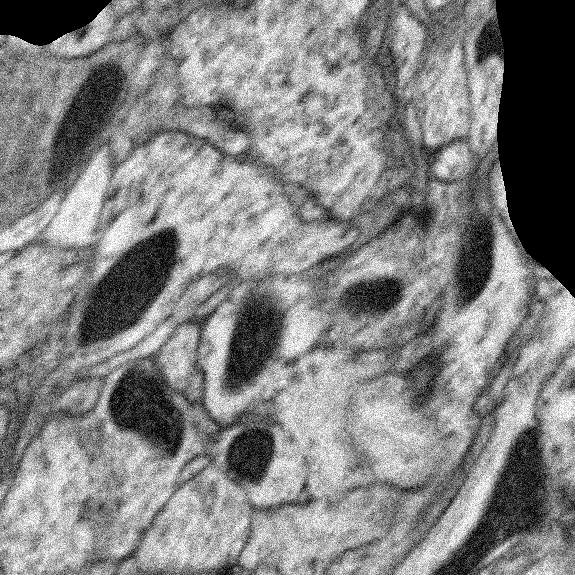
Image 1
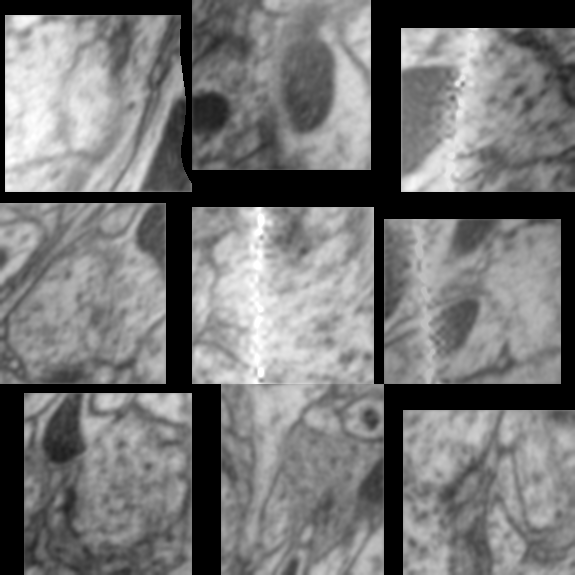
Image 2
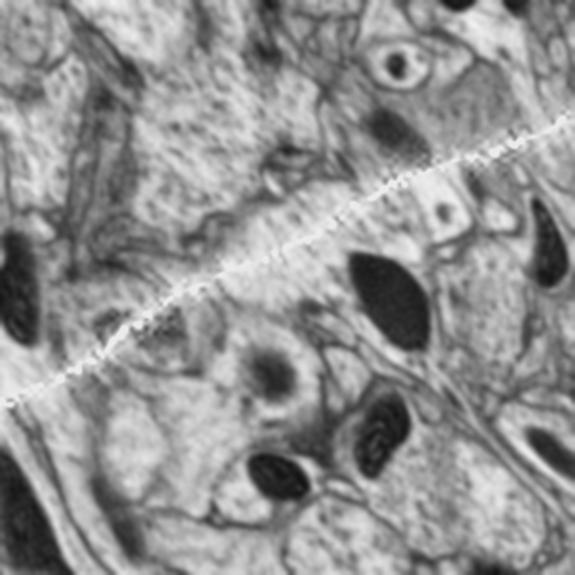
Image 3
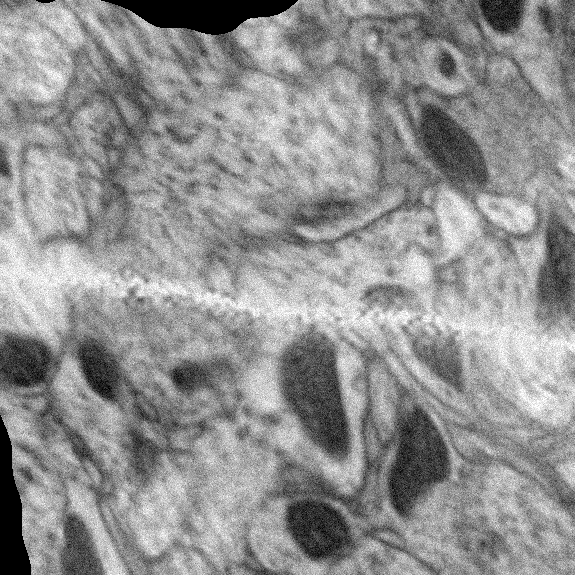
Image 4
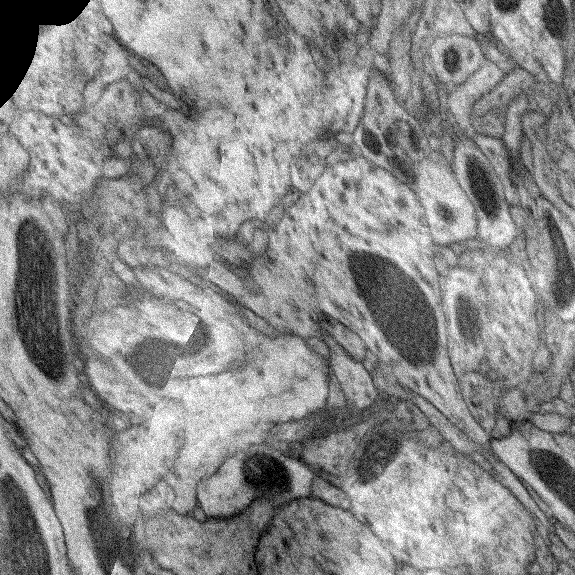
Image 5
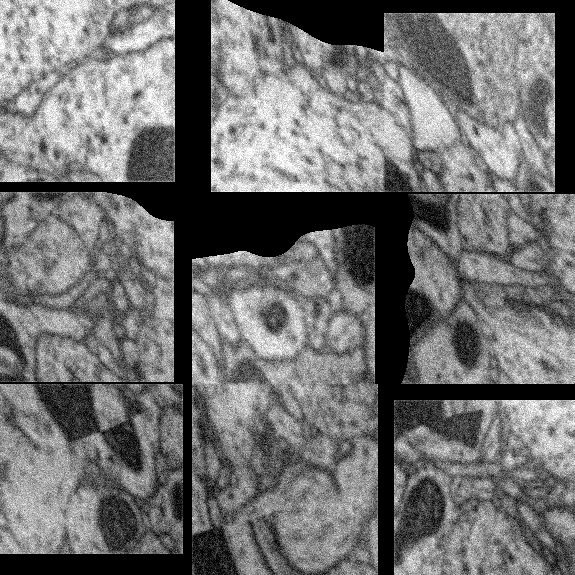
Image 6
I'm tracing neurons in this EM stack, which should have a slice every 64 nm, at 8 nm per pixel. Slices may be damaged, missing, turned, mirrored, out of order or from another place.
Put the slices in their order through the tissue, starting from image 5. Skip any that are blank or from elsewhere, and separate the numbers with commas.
5, 3, 2, 1, 4, 6

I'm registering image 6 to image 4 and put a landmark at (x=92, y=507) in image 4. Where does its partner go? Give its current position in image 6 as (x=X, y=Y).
(x=202, y=499)

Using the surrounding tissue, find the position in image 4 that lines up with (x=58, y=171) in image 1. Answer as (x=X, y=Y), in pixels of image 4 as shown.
(x=478, y=174)

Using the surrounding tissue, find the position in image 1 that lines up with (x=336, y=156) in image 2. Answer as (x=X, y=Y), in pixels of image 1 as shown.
(x=481, y=332)

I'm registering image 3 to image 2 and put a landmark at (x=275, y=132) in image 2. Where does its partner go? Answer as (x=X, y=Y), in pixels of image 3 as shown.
(x=48, y=345)

